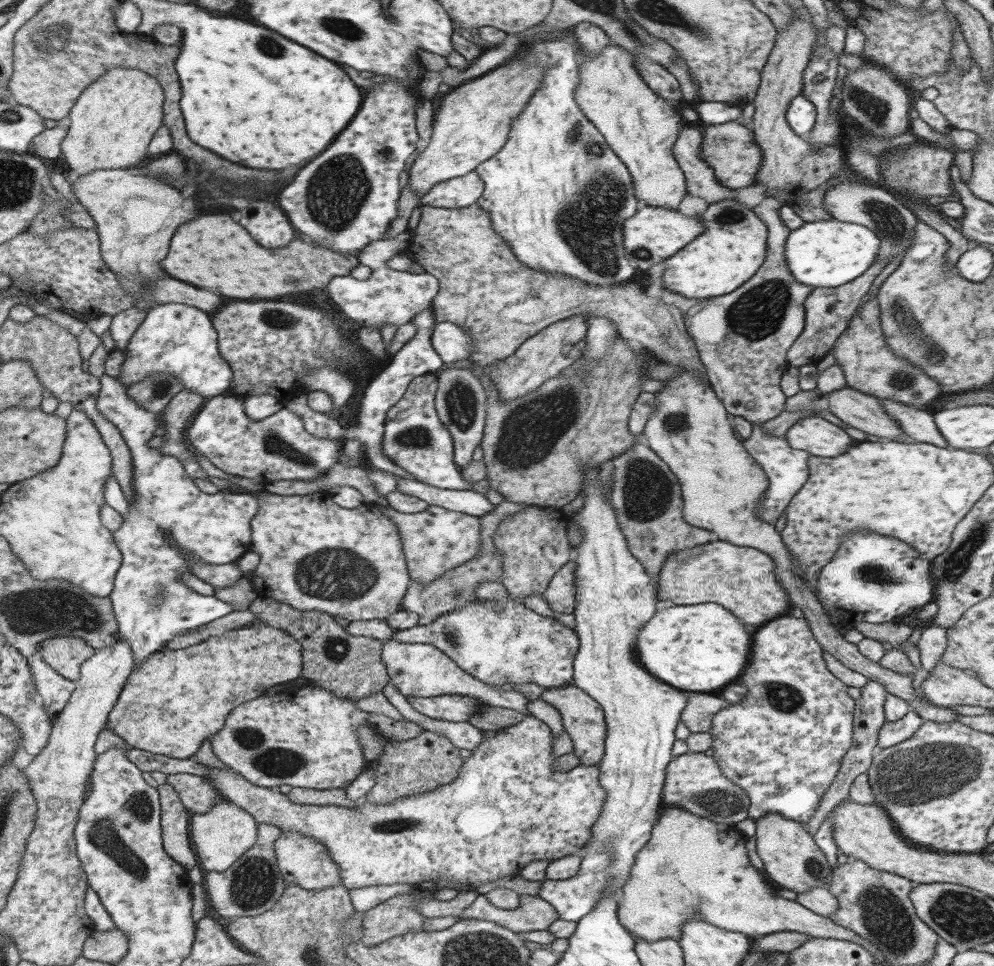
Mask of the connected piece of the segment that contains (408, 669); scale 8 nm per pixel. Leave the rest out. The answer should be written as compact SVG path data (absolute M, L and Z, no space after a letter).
M389 639L382 643L380 659L388 674L388 682L391 682L391 684L395 686L395 690L397 690L399 694L402 694L406 699L411 696L427 698L431 696L441 696L443 694L464 695L469 697L473 696L473 698L477 698L481 703L488 706L507 708L517 712L528 712L525 708L528 700L521 692L516 692L513 689L501 690L499 685L485 684L473 678L471 675L461 670L449 657L445 656L443 652L437 650L437 648L430 644L409 644Z

